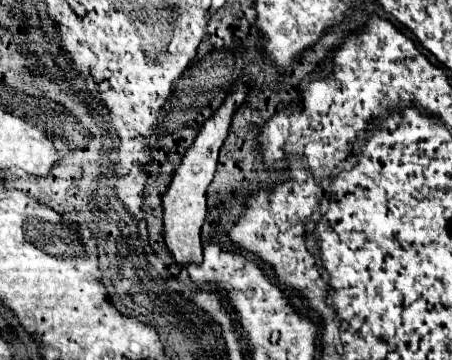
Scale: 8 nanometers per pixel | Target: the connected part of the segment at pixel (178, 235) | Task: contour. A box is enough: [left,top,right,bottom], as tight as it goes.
[163,82,247,266]

